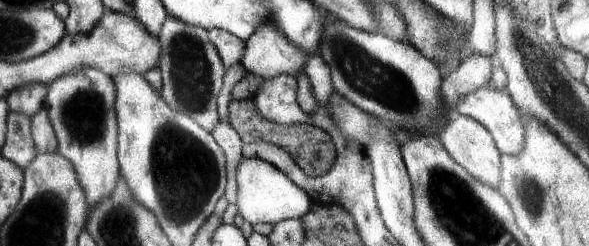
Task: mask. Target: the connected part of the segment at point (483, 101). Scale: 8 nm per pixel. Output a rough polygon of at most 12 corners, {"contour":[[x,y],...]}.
{"contour":[[488,86],[459,98],[460,114],[491,131],[499,153],[524,149],[518,107]]}

